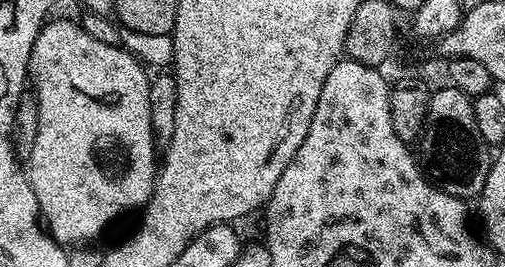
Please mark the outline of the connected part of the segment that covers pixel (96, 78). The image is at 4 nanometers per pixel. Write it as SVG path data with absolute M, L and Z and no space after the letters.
M52 17L44 24L44 28L38 33L38 37L32 46L32 56L28 62L30 83L34 88L34 94L38 101L38 137L34 137L34 149L26 160L26 174L30 185L34 189L34 197L38 197L40 217L43 226L49 235L61 245L84 245L87 239L96 239L123 211L135 212L143 208L152 195L152 187L156 183L158 170L158 140L152 129L151 123L151 99L149 72L139 59L135 59L123 46L106 44L92 37L84 31L79 22L71 23L68 19L56 19Z

